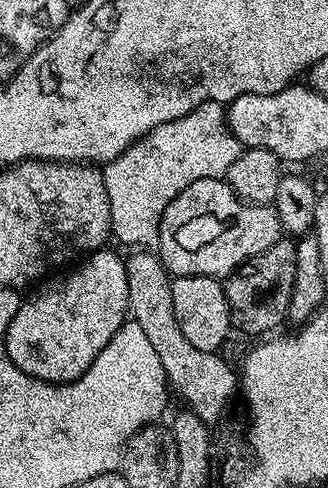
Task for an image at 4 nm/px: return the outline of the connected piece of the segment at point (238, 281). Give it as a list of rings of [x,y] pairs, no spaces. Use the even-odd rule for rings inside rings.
[[[284,236],[264,254],[253,256],[239,269],[228,274],[223,291],[229,300],[231,321],[236,331],[243,334],[263,334],[287,322],[289,296],[293,296],[293,276],[297,276],[296,239]]]

